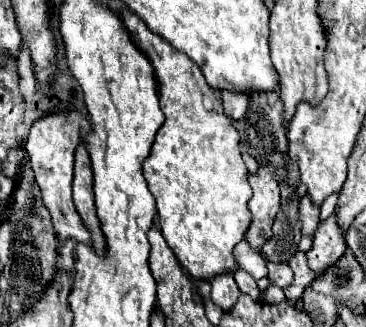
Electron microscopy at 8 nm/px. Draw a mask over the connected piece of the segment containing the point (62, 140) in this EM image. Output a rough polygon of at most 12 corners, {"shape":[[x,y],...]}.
{"shape":[[53,110],[27,156],[59,240],[91,244],[71,198],[79,112]]}

